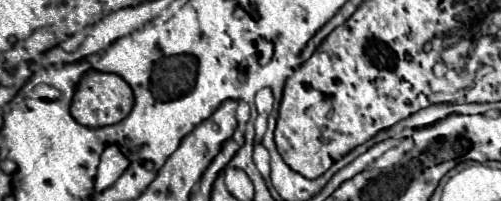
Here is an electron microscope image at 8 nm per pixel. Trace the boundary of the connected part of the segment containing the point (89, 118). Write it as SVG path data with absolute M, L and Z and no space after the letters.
M91 70L81 78L81 82L75 90L73 104L71 104L71 114L79 124L89 126L89 128L99 128L99 126L109 126L109 124L121 122L131 112L133 102L135 102L133 90L121 76Z

